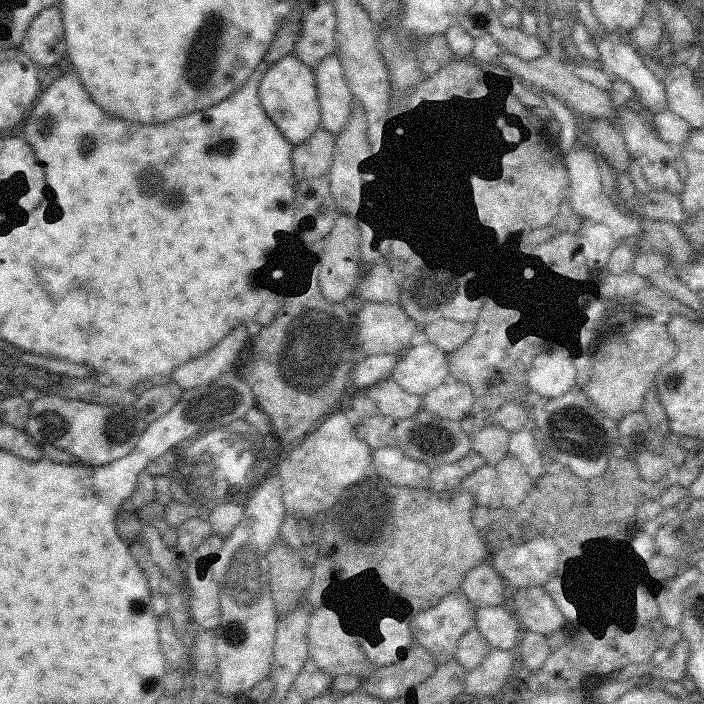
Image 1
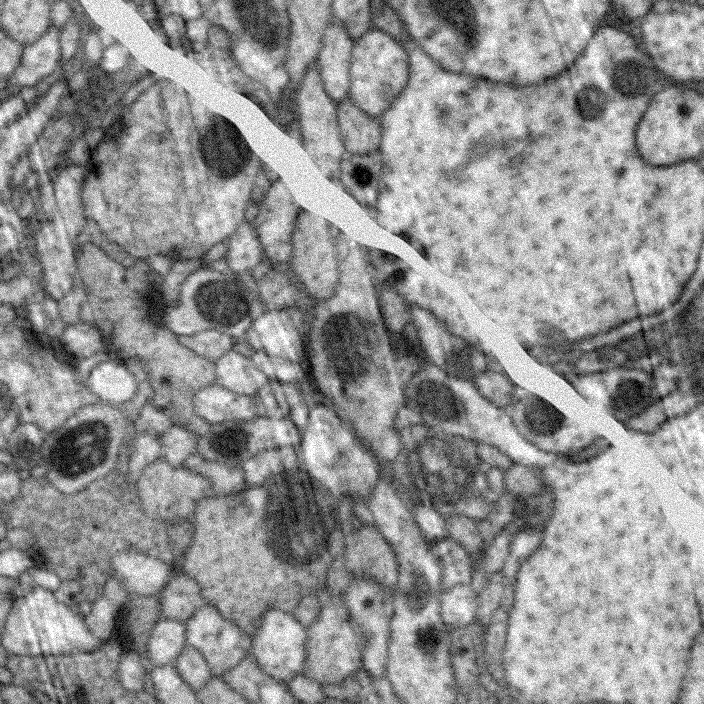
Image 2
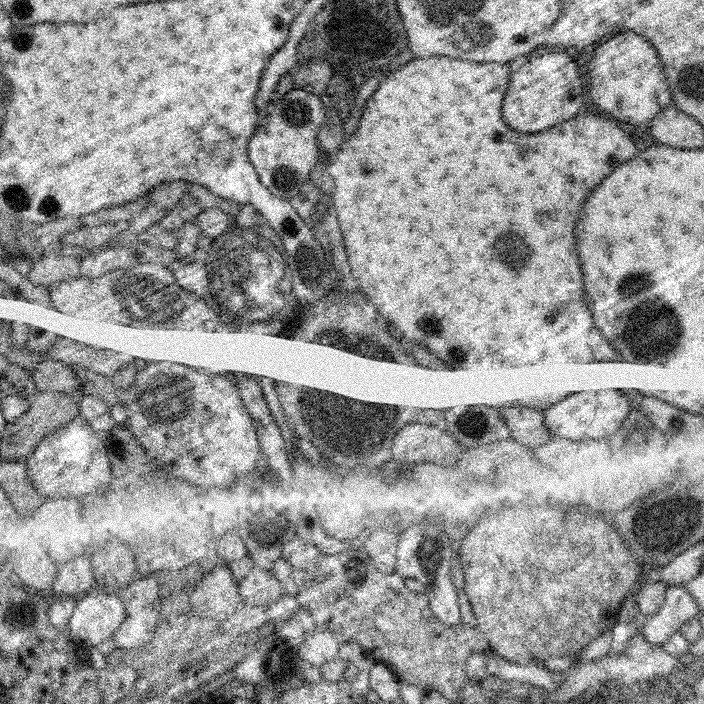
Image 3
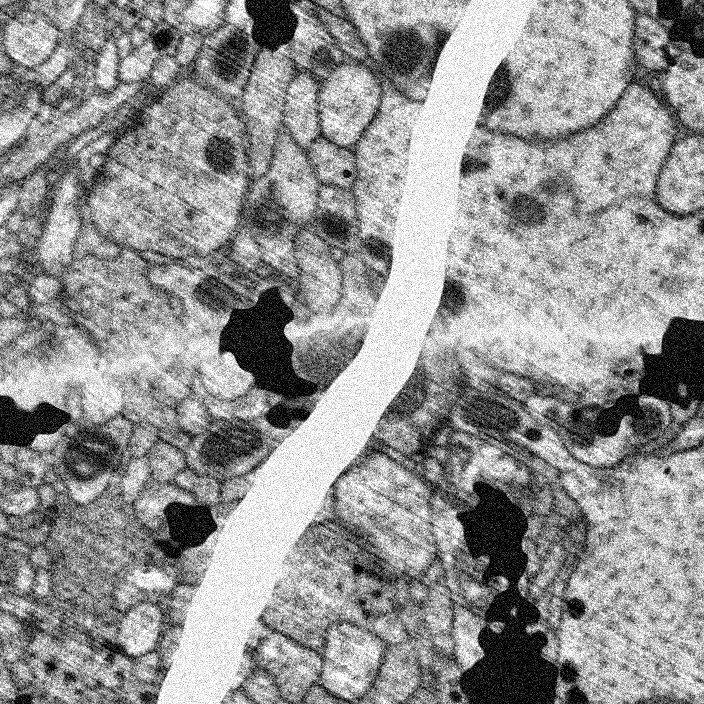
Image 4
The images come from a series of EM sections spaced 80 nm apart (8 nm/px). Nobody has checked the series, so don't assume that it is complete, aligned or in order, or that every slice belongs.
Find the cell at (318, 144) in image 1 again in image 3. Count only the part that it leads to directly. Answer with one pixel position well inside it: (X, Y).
(525, 425)

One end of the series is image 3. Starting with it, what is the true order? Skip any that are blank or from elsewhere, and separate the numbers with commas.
3, 4, 1, 2

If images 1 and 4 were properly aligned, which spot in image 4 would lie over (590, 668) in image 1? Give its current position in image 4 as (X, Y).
(97, 694)

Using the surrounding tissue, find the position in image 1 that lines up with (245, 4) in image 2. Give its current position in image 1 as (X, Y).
(416, 17)

